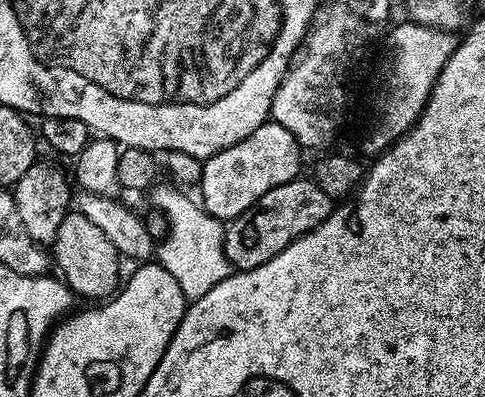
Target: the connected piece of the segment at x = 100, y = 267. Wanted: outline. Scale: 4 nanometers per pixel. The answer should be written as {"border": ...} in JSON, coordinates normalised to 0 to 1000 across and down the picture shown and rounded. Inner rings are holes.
{"border":[[[138,531],[132,559],[124,559],[124,579],[115,579],[107,617],[107,655],[115,675],[128,683],[126,703],[146,738],[163,736],[169,746],[219,751],[245,723],[247,637],[239,620],[231,620],[231,610],[223,610],[214,579],[206,579],[206,569],[196,569],[192,559],[181,559],[181,549],[165,531]]]}

